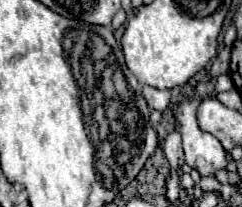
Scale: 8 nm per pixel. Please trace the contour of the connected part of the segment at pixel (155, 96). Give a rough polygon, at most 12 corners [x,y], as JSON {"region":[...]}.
{"region":[[145,86],[143,96],[151,108],[165,112],[171,90]]}

